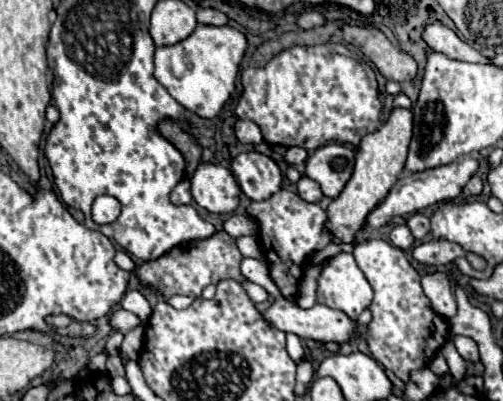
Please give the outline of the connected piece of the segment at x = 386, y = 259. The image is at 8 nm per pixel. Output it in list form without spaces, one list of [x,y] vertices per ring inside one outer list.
[[[371,237],[355,245],[353,257],[375,293],[369,305],[373,319],[367,325],[365,333],[371,357],[385,369],[391,369],[401,381],[407,381],[409,373],[427,367],[433,355],[447,341],[447,323],[445,319],[435,315],[427,295],[423,293],[421,275],[409,265],[405,253],[399,247]]]

